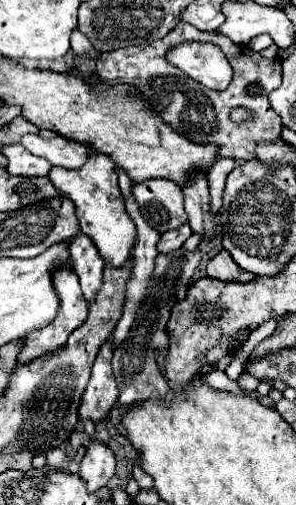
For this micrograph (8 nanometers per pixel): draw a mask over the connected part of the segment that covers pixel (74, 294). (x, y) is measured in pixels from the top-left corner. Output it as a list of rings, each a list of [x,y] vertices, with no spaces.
[[[60,268],[54,272],[54,286],[56,286],[56,292],[60,296],[60,310],[56,314],[56,320],[52,320],[46,328],[40,328],[40,332],[30,332],[30,336],[24,338],[24,346],[18,354],[18,364],[26,364],[26,362],[32,362],[34,358],[40,358],[56,348],[62,348],[68,340],[68,336],[86,320],[88,316],[88,302],[84,300],[82,296],[82,290],[80,290],[80,282],[78,278],[74,276],[74,272],[70,268]]]

